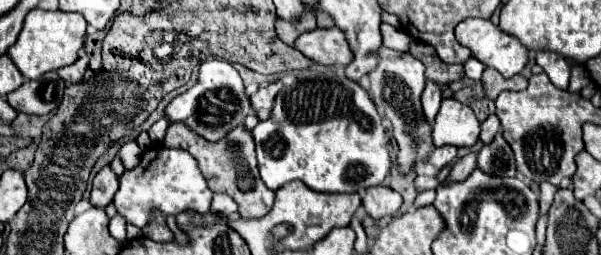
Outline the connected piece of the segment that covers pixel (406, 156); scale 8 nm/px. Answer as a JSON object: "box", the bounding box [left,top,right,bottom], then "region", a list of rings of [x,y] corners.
{"box":[368,48,434,174],"region":[[[380,48],[380,62],[376,70],[368,74],[372,86],[370,86],[370,98],[376,104],[376,110],[380,110],[380,116],[390,120],[392,134],[398,144],[398,168],[400,174],[408,174],[414,170],[418,162],[428,162],[428,156],[434,148],[432,144],[432,126],[426,124],[420,96],[426,84],[424,78],[424,64],[416,60],[408,52],[396,52],[390,48]]]}

